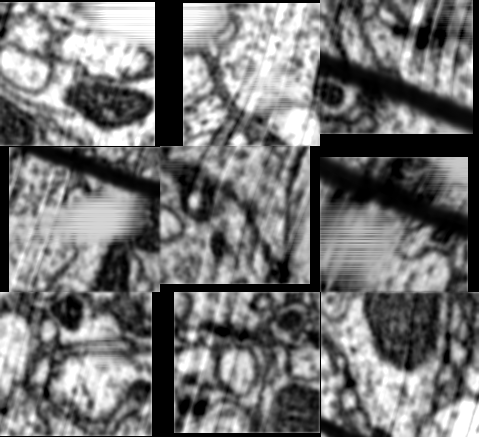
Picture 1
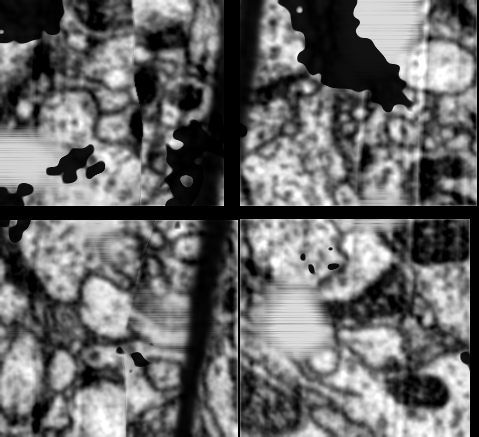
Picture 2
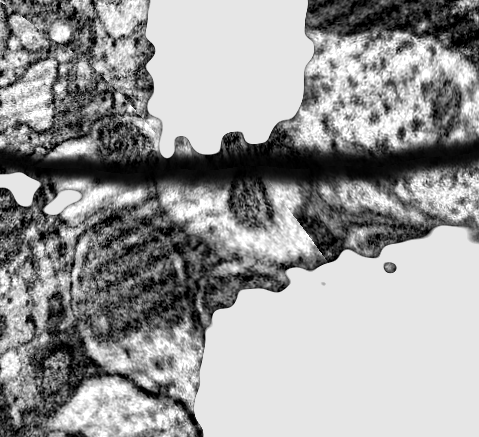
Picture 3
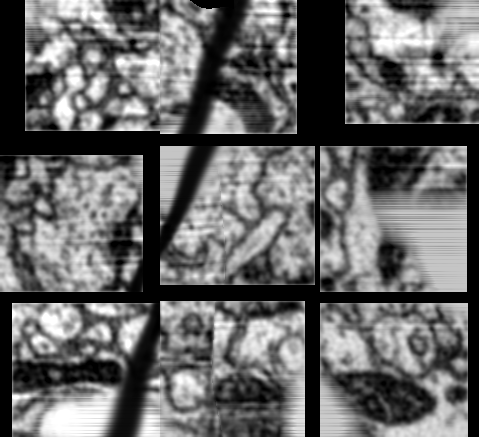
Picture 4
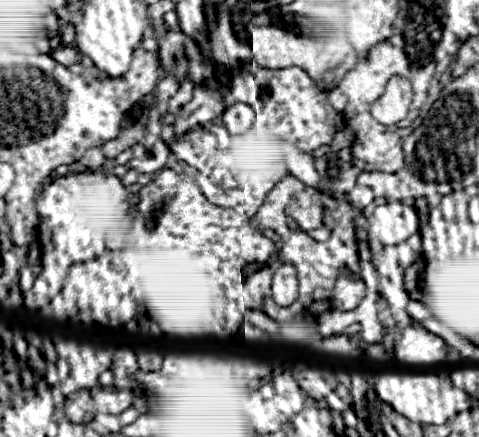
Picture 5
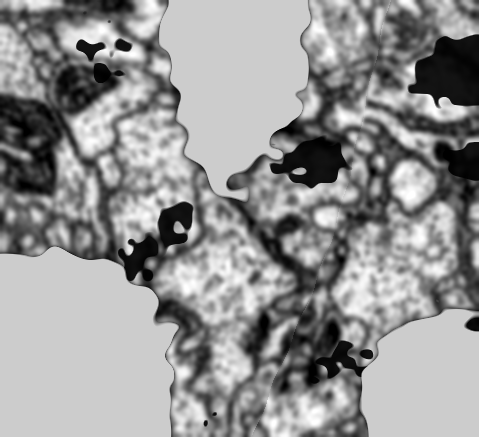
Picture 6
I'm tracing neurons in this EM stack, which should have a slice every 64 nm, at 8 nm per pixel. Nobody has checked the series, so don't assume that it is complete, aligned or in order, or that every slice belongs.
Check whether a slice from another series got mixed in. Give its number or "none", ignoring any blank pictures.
3

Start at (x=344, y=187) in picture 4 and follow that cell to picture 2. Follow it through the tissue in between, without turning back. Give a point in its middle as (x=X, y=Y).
(x=348, y=198)

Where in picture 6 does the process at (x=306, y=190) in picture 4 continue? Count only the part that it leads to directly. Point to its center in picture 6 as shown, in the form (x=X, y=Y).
(x=155, y=152)

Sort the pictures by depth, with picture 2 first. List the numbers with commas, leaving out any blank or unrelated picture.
2, 6, 1, 5, 4

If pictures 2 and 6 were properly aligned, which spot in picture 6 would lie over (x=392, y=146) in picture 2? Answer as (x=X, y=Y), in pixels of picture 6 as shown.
(x=66, y=215)

